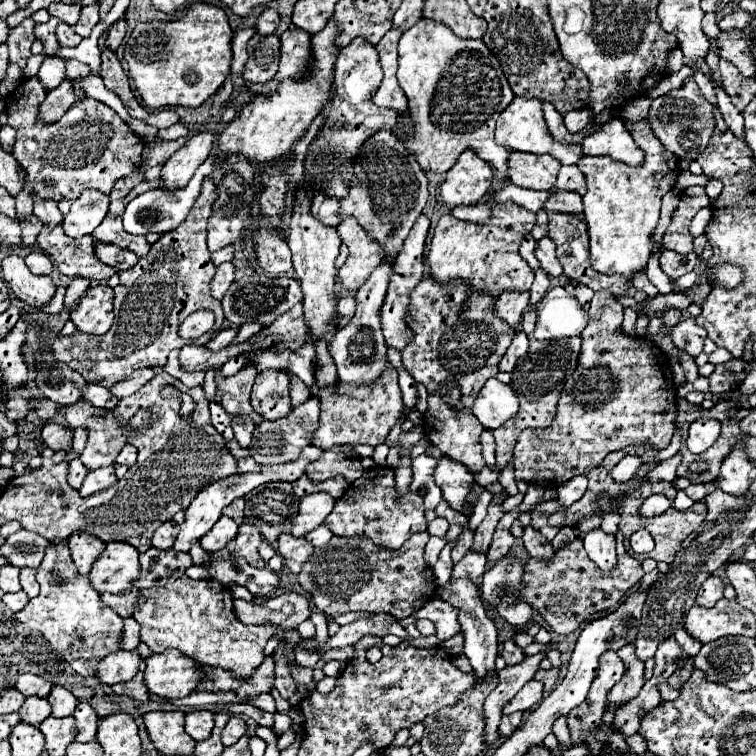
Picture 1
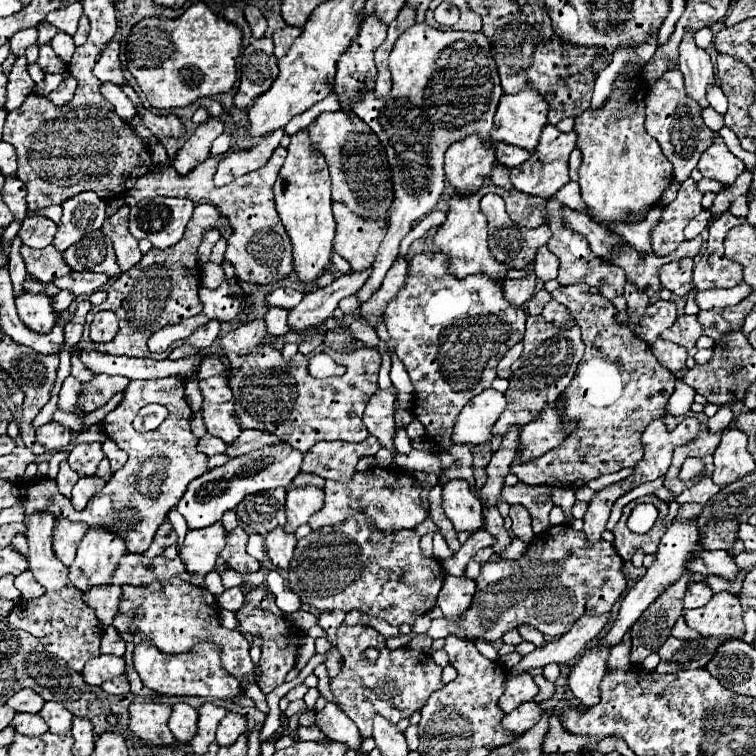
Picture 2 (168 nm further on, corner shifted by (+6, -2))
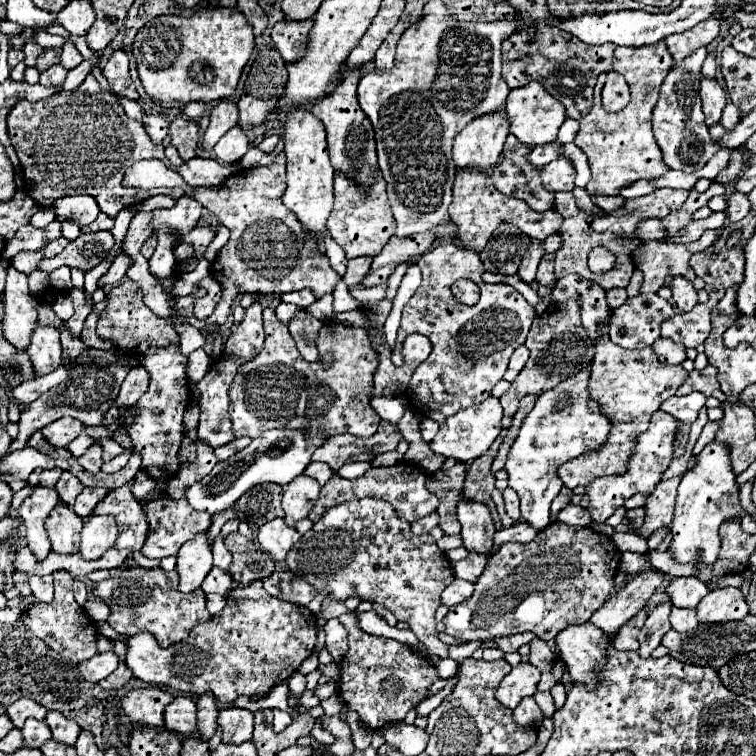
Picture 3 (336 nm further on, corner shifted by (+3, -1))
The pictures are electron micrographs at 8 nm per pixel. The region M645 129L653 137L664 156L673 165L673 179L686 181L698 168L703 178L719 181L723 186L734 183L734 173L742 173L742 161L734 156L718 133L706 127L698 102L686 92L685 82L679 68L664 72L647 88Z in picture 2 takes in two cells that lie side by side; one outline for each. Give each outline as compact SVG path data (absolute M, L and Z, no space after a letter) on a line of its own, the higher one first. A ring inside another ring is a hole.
M679 68L664 72L657 81L647 88L645 110L645 129L653 137L664 156L673 165L673 179L686 181L696 170L702 153L711 147L718 133L706 127L698 102L686 92L685 82Z
M717 135L712 146L702 153L697 168L703 178L729 186L734 183L734 173L742 173L742 161L728 150L722 137Z

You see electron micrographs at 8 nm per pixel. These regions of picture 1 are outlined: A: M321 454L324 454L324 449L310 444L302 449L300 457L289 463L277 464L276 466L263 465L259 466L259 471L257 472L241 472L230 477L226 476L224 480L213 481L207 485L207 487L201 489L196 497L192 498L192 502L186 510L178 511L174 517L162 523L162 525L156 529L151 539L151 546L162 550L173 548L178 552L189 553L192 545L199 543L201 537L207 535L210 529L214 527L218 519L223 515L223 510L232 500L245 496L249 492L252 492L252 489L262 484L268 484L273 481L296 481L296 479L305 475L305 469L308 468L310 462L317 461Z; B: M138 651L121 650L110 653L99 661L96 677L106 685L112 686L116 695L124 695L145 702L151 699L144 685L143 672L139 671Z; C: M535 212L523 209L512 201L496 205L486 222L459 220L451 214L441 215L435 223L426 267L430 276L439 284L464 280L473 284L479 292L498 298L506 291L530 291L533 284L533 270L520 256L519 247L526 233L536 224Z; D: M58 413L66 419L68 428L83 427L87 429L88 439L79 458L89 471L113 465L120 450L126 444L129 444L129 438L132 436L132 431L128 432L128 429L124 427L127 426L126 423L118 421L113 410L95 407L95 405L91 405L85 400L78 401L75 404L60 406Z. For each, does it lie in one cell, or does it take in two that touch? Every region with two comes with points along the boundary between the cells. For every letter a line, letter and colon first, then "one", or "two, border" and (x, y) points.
A: two, border (185, 510), (184, 520), (181, 529), (175, 537), (173, 547)
B: two, border (138, 670), (131, 678), (110, 685)
C: one
D: one

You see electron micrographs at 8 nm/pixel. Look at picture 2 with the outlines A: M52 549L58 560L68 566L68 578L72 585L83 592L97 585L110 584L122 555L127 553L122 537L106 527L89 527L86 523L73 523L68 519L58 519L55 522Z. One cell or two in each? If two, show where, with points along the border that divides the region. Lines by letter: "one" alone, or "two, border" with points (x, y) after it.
A: two, border (89, 527), (81, 537), (76, 547), (74, 558), (69, 566)

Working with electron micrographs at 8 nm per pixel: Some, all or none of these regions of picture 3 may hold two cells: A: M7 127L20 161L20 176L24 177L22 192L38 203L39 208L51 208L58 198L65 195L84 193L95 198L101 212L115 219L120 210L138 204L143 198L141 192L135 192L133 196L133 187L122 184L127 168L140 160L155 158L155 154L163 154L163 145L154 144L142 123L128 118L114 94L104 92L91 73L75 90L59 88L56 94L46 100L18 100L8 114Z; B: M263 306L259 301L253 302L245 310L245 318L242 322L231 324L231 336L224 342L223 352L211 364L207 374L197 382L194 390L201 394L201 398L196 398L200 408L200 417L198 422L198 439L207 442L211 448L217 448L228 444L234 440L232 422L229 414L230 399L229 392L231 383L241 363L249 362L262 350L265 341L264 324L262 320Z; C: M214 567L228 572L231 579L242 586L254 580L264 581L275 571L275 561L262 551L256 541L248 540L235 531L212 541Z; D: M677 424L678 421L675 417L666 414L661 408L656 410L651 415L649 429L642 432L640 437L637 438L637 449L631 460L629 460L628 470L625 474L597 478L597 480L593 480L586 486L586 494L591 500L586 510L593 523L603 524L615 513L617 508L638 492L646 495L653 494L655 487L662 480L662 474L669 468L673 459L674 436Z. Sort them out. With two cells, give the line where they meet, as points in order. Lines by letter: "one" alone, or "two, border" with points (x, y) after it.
A: one
B: one
C: two, border (224, 537), (223, 543), (231, 555), (229, 573)
D: one

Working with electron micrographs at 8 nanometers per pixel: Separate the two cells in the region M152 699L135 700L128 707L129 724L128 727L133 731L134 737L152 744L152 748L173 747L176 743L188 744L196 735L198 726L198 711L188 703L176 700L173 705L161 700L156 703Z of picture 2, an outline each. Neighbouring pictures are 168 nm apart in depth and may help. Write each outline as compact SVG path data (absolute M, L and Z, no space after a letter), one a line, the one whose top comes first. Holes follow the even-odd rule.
M155 699L135 700L129 705L128 727L134 737L151 743L152 748L173 747L177 740L168 727L172 706L164 700L156 703Z
M176 700L168 718L168 727L177 743L188 744L196 735L198 726L198 711L188 703Z

